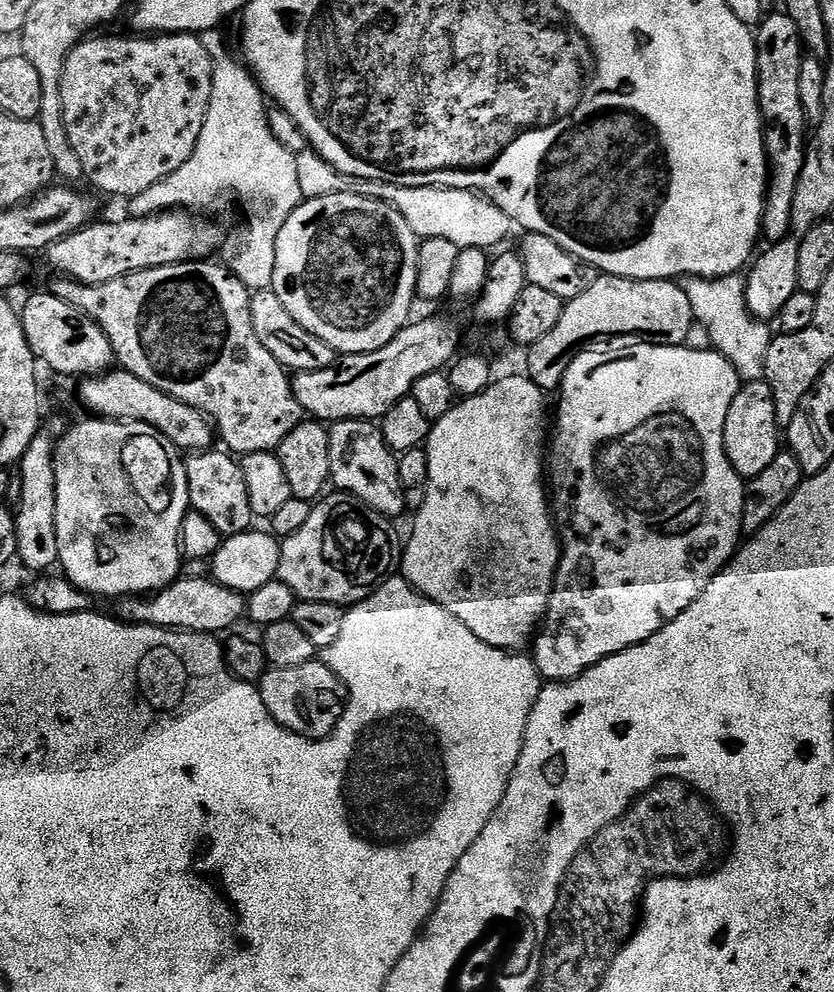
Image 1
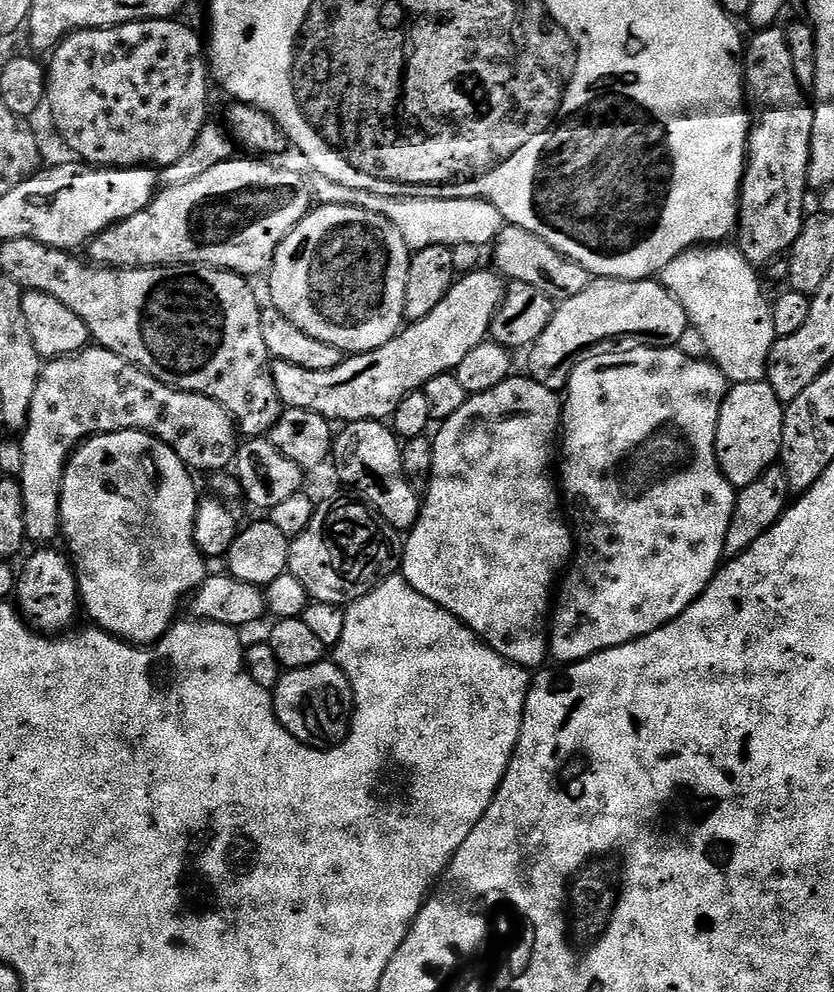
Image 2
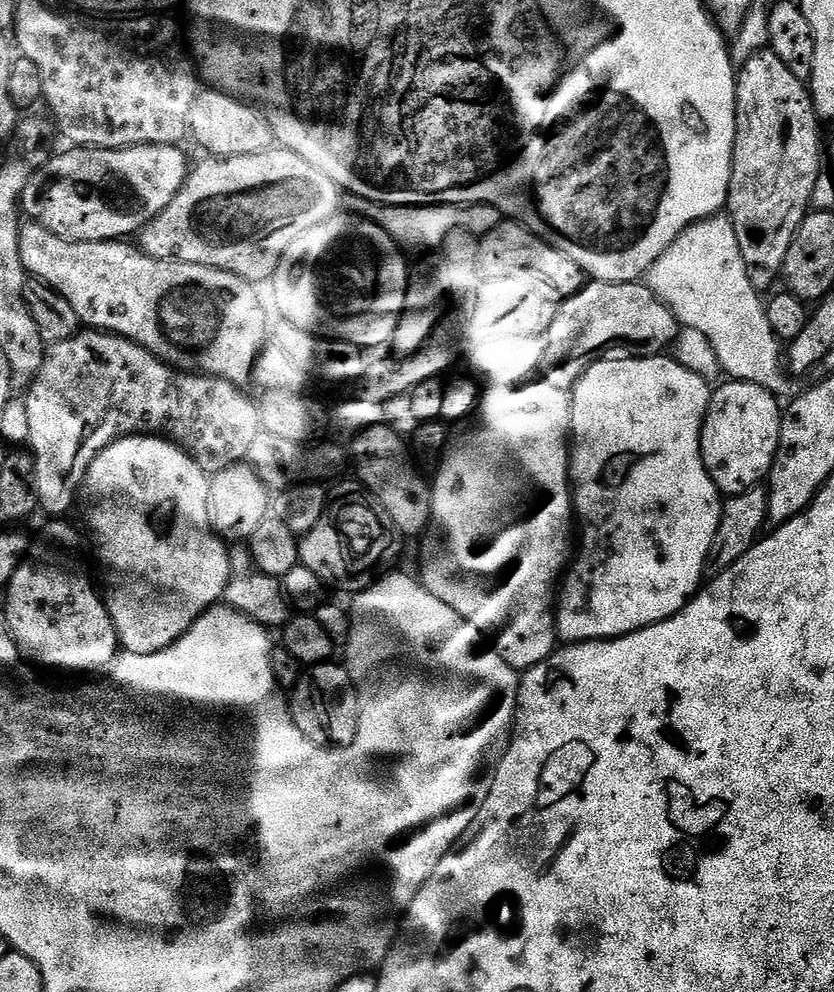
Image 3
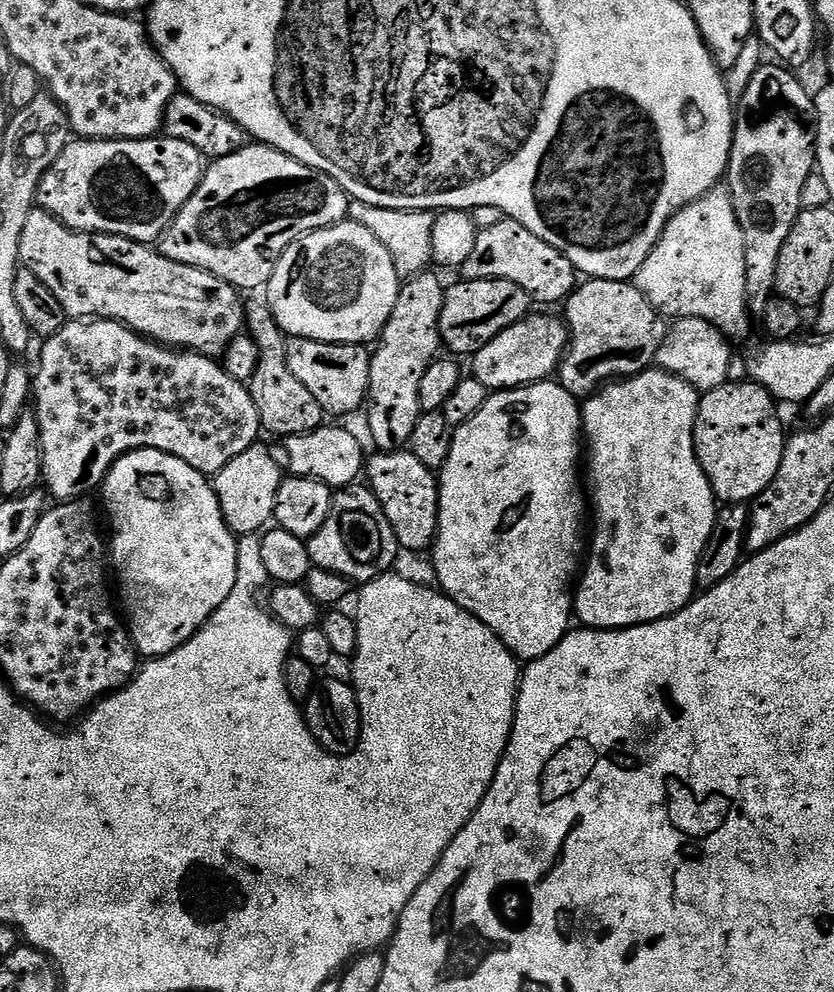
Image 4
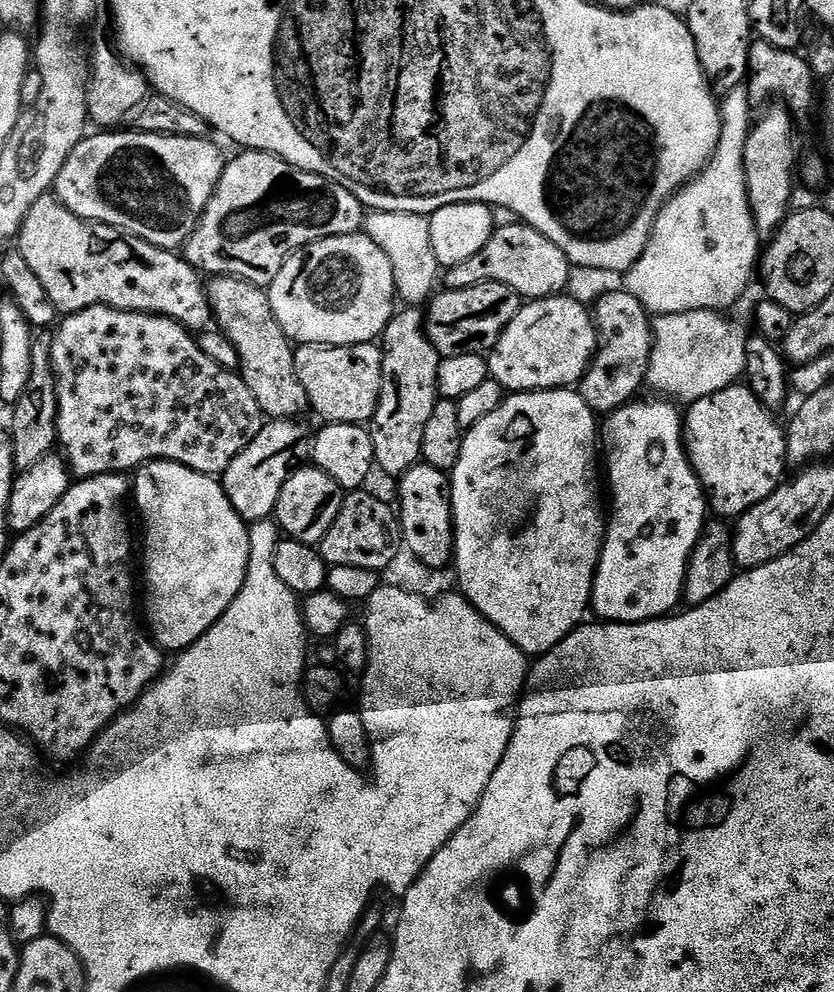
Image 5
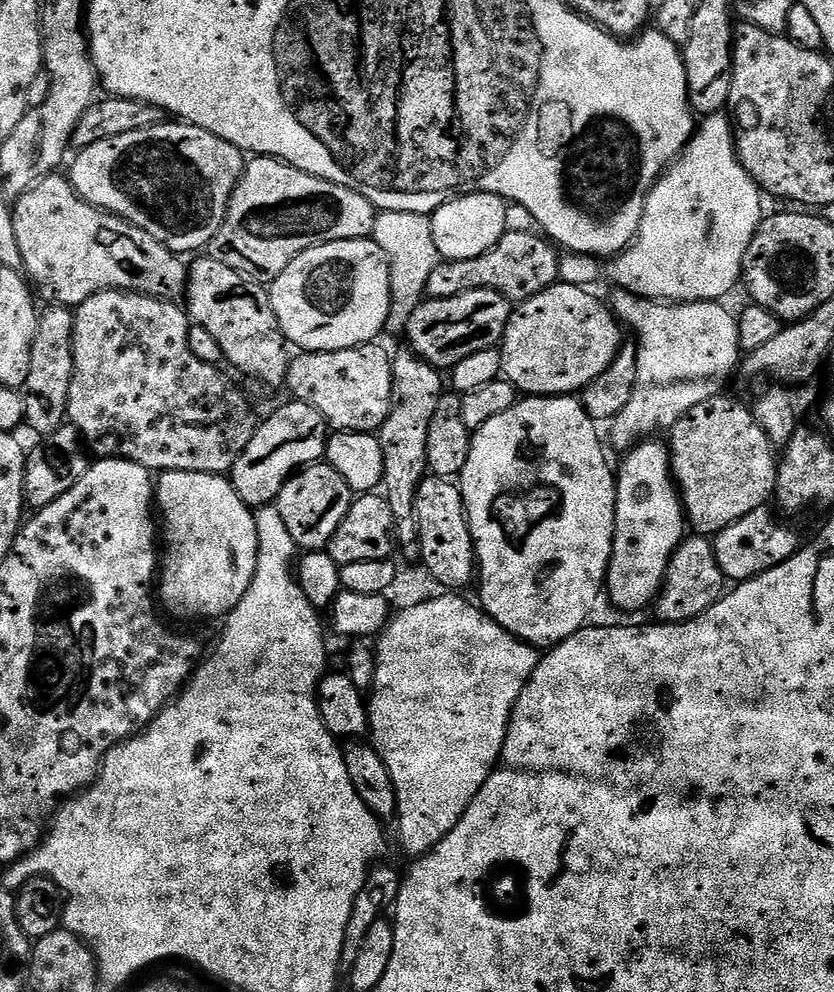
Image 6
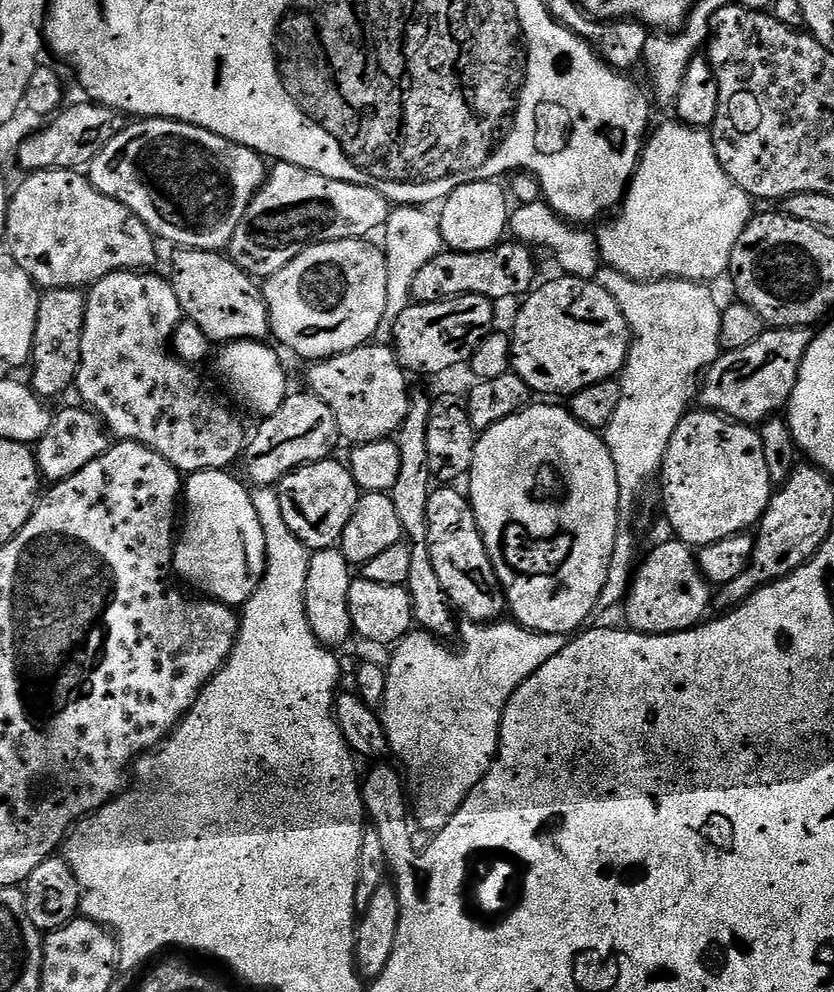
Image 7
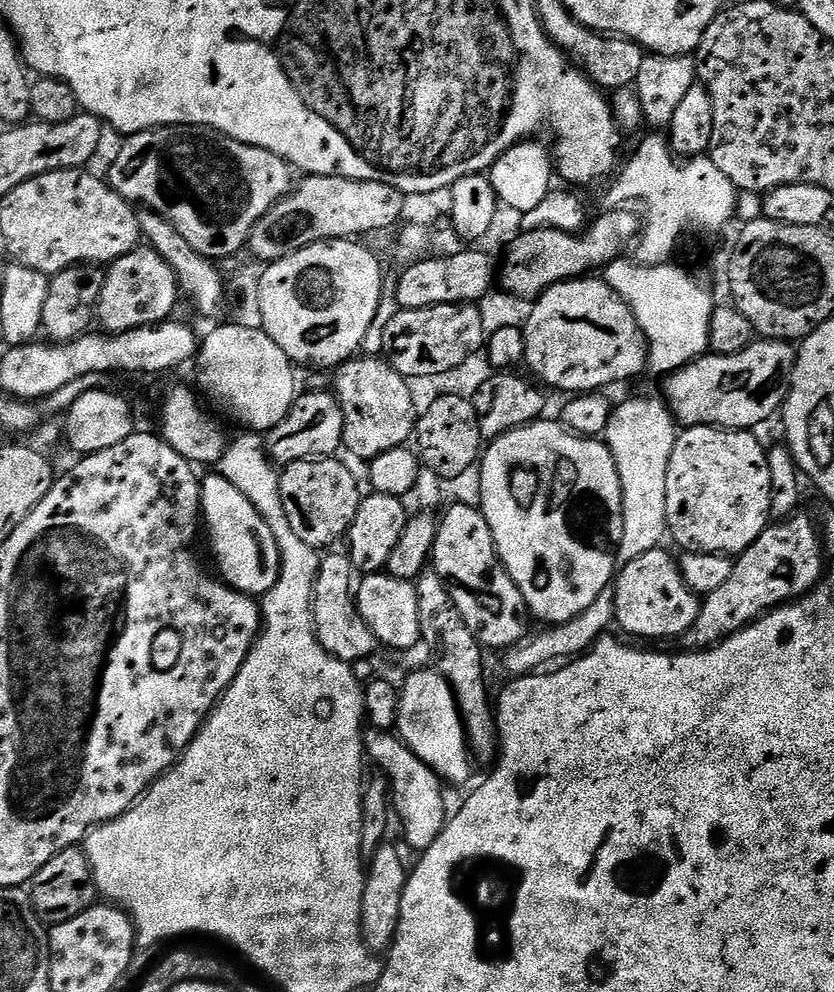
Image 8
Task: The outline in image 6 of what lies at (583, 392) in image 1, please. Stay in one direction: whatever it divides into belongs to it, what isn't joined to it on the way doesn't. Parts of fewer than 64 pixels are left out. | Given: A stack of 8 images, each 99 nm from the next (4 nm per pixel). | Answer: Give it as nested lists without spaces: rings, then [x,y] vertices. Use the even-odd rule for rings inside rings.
[[[650,438],[627,449],[624,461],[616,472],[616,525],[614,526],[614,546],[608,563],[606,596],[612,599],[616,608],[624,612],[640,612],[651,605],[664,585],[664,575],[676,548],[686,535],[684,505],[680,503],[680,493],[672,479],[672,462],[667,443],[659,444],[659,439]]]

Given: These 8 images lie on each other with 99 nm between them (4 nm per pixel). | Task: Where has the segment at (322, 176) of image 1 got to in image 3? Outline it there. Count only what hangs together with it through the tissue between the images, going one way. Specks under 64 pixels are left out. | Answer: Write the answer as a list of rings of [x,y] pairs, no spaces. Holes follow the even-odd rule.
[[[341,195],[340,207],[345,213],[355,214],[372,221],[397,244],[408,248],[436,248],[443,245],[444,239],[454,231],[471,229],[473,233],[483,234],[490,228],[496,228],[502,222],[500,209],[491,206],[472,206],[461,211],[456,206],[421,206],[418,208],[393,208],[390,204],[375,204],[361,196]]]

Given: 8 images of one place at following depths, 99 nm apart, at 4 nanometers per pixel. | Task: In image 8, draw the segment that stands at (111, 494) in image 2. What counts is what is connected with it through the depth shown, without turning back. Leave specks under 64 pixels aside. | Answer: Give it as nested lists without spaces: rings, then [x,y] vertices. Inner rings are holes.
[[[219,474],[203,477],[200,485],[200,510],[206,536],[208,532],[208,544],[216,559],[215,571],[219,579],[234,590],[245,592],[247,596],[264,597],[280,577],[280,551],[262,514],[250,506],[250,498],[246,498],[242,490],[237,490]]]

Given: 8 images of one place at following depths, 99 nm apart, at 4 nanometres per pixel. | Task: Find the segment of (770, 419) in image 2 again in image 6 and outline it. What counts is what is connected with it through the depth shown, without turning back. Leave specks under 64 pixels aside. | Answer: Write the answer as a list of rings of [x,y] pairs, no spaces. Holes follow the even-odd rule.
[[[721,394],[706,398],[706,402],[698,402],[694,410],[682,414],[680,421],[670,429],[672,479],[680,493],[684,515],[693,533],[709,538],[738,522],[738,518],[746,518],[750,510],[765,507],[773,499],[776,490],[778,456],[772,443],[766,438],[762,426],[758,426],[751,407],[728,395]]]

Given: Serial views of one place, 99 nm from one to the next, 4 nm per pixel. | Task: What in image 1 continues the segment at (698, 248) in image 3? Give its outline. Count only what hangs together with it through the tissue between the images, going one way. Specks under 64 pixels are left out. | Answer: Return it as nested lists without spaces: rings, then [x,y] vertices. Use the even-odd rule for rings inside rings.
[[[743,275],[720,276],[717,280],[703,280],[694,276],[683,281],[686,298],[690,298],[695,322],[686,334],[690,350],[721,352],[734,366],[741,381],[759,380],[764,375],[766,350],[772,345],[774,332],[765,321],[755,319],[746,306],[746,280]]]

